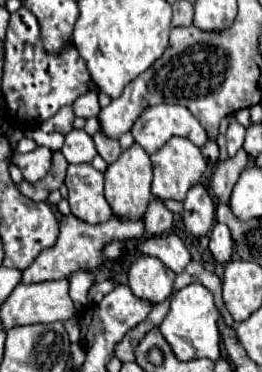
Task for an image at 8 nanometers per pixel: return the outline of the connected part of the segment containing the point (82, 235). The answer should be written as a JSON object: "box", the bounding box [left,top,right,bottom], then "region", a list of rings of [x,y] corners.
{"box":[23,215,145,285],"region":[[[69,215],[61,219],[61,231],[59,237],[55,241],[55,245],[51,249],[45,249],[43,253],[39,253],[39,257],[23,271],[23,281],[25,285],[31,283],[43,283],[43,281],[55,281],[55,279],[69,279],[71,273],[75,273],[75,269],[97,269],[103,259],[101,259],[101,251],[107,243],[119,239],[119,241],[127,241],[127,239],[139,239],[145,233],[143,221],[119,221],[115,217],[111,217],[105,223],[99,225],[89,225],[79,221],[77,217]]]}

